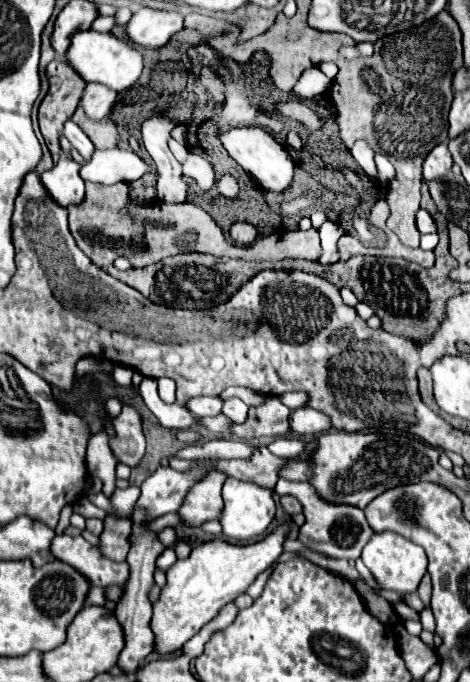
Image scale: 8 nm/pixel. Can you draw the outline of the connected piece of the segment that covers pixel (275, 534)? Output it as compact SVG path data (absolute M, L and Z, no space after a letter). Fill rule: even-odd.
M280 521L278 527L258 543L234 545L224 539L210 539L196 545L186 559L176 561L166 573L168 583L160 599L154 603L152 631L156 635L156 649L162 655L182 649L182 645L210 623L224 605L242 595L248 585L282 555L288 533L290 523Z

